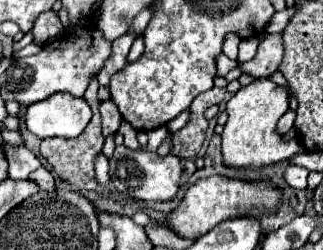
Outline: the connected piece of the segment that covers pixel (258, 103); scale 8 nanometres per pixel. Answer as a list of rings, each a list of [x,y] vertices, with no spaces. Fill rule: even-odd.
[[[256,79],[248,87],[242,87],[226,105],[228,121],[222,131],[222,163],[232,169],[262,169],[266,165],[274,165],[278,161],[284,161],[292,155],[306,152],[297,138],[285,140],[276,133],[276,123],[282,117],[282,113],[288,109],[288,93],[286,89],[278,87],[270,79]]]

